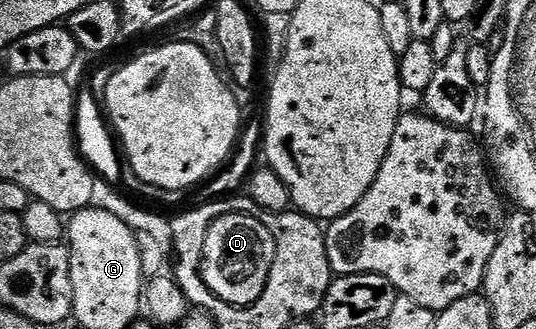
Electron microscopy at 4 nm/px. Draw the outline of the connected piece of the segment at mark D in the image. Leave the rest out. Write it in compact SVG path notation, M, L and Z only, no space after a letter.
M227 213L225 215L221 215L210 225L206 232L204 233L205 242L203 244L203 256L201 252L201 261L199 264L199 273L202 280L202 283L215 294L215 298L220 301L224 302L229 305L233 305L237 308L246 308L251 307L252 304L255 304L257 301L260 300L261 294L264 293L268 284L270 284L270 276L272 272L273 262L276 260L276 254L278 252L278 237L277 234L272 231L270 225L265 221L259 220L255 216L251 216L250 213Z

